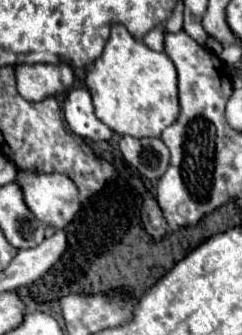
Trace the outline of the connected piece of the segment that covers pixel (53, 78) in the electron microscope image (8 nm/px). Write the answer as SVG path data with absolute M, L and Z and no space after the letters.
M66 62L60 64L16 64L16 84L22 98L38 102L46 96L62 96L72 88L74 72Z

